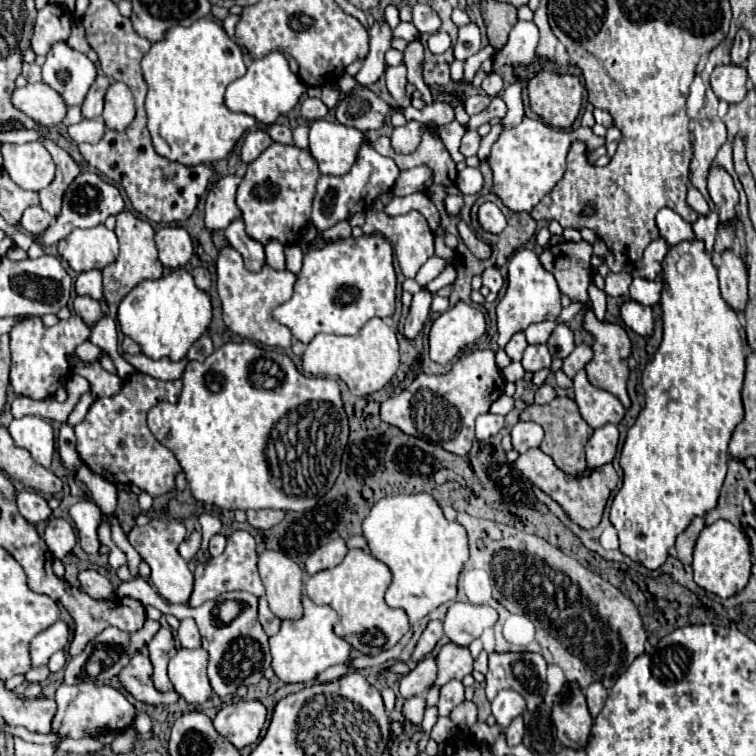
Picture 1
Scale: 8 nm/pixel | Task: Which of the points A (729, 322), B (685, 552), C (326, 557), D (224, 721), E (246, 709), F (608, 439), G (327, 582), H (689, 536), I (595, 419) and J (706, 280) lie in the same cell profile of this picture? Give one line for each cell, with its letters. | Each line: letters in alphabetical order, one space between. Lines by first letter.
A J
B H
C
D E
F
G
I

